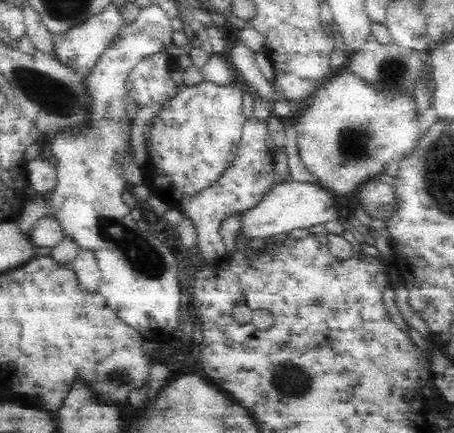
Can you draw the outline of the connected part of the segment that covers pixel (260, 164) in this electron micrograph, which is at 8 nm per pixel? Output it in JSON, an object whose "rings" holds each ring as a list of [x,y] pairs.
{"rings":[[[254,115],[246,117],[239,142],[235,144],[235,154],[227,162],[227,166],[219,172],[219,176],[199,190],[181,190],[177,199],[173,200],[173,208],[179,210],[181,218],[187,219],[189,225],[195,230],[201,252],[210,264],[215,264],[228,254],[219,231],[223,220],[231,218],[245,208],[251,208],[275,184],[273,153],[266,147],[266,134],[266,125],[263,121]]]}

